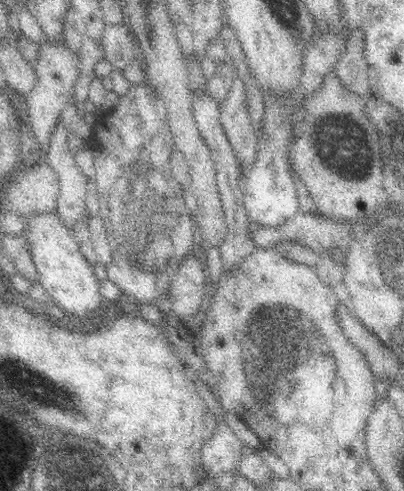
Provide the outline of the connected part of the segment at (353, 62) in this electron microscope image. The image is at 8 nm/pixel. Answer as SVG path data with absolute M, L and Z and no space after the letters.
M354 30L352 38L347 43L346 50L348 52L346 52L346 56L342 56L340 64L334 68L334 74L348 92L362 98L368 94L368 78L366 78L366 61L364 61L364 54L362 54L361 32Z

